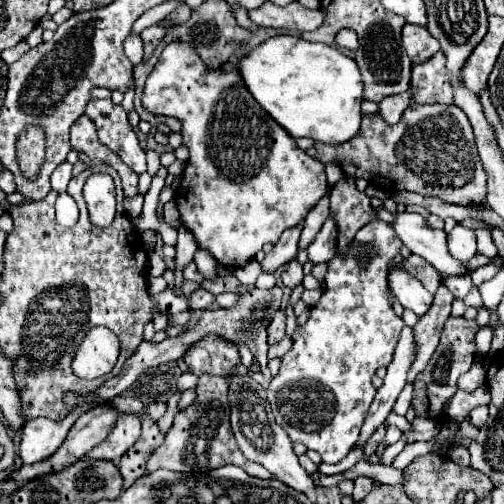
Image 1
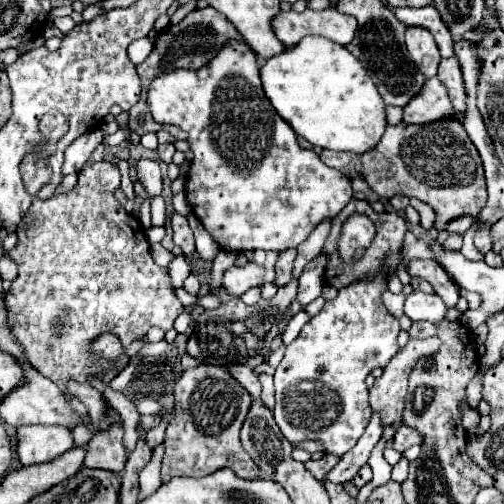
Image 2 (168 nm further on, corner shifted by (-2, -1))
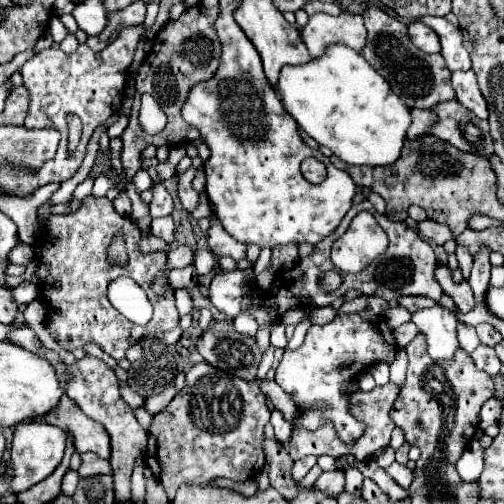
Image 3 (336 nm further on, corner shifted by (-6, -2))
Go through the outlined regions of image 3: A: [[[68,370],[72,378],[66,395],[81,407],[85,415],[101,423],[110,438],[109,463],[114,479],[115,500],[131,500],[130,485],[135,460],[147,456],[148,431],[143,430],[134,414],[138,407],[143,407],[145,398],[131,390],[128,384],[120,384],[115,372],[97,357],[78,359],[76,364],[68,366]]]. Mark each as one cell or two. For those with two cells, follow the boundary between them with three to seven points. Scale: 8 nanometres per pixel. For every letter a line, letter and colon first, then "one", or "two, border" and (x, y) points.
A: two, border (120, 384), (118, 392), (133, 411)

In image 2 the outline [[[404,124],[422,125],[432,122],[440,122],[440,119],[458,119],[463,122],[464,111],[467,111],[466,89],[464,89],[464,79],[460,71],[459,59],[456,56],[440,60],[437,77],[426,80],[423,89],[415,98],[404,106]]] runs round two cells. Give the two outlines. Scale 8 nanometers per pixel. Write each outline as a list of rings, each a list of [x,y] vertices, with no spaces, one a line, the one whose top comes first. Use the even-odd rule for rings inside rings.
[[[452,56],[452,58],[440,60],[437,77],[447,87],[453,107],[462,113],[467,111],[466,89],[464,89],[464,79],[462,71],[460,71],[459,59]]]
[[[438,77],[428,78],[421,92],[403,109],[404,124],[422,125],[440,122],[440,119],[458,119],[458,122],[462,123],[464,119],[464,113],[453,107],[447,87]]]

